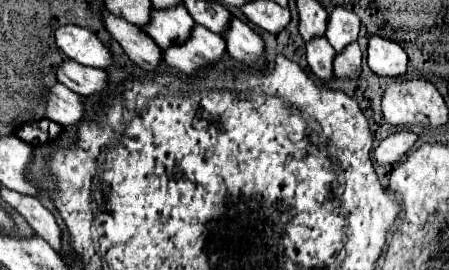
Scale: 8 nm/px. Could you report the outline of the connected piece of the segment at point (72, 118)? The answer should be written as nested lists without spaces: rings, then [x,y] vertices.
[[[52,85],[48,91],[48,109],[46,109],[46,117],[56,121],[58,125],[70,127],[70,125],[78,125],[84,119],[86,111],[84,111],[84,97],[70,91],[64,85]]]

